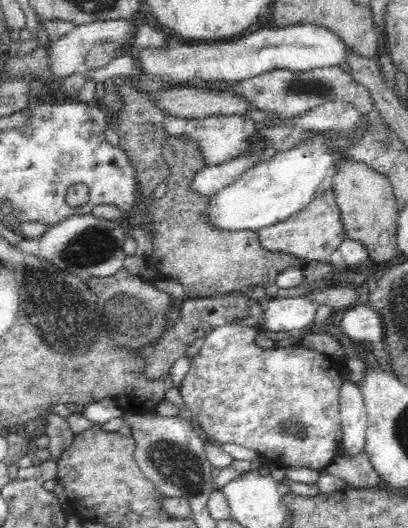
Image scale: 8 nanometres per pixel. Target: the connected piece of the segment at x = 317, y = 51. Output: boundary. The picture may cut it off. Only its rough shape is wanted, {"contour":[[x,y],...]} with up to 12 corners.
{"contour":[[311,24],[241,40],[171,43],[117,55],[170,84],[237,82],[270,70],[347,62],[347,45]]}

